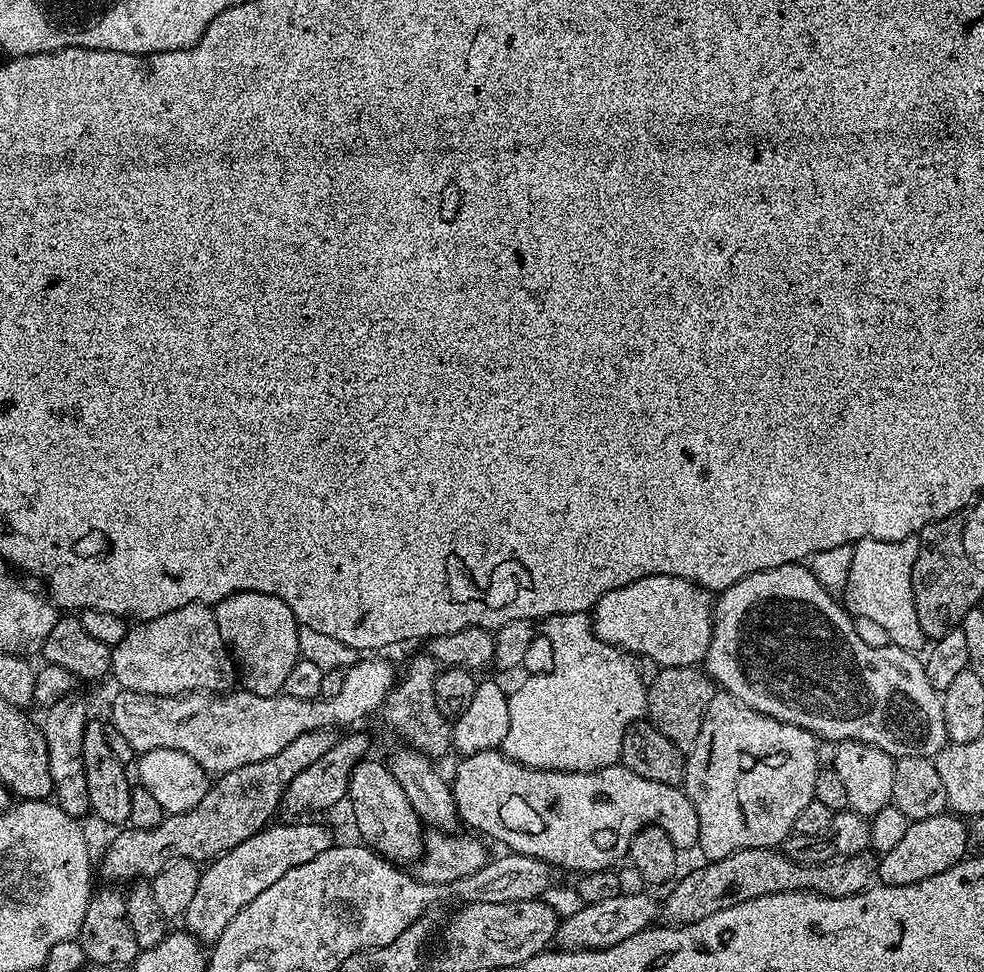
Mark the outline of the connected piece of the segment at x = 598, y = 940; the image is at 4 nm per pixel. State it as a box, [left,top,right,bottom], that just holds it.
[555,891,658,950]

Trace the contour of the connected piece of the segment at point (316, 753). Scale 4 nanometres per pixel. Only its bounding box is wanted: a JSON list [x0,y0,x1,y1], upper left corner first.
[99,727,337,882]

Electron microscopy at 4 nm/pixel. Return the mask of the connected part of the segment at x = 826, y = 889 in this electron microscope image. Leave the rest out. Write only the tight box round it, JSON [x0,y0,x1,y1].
[662,848,878,926]

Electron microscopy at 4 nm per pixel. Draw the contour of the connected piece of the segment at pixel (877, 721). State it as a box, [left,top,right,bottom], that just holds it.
[702,563,949,758]

